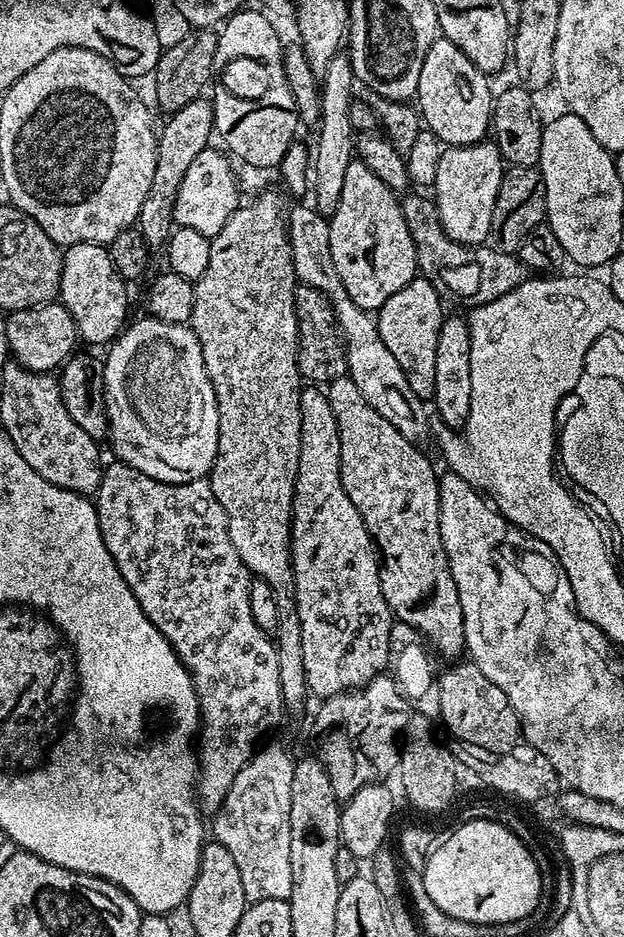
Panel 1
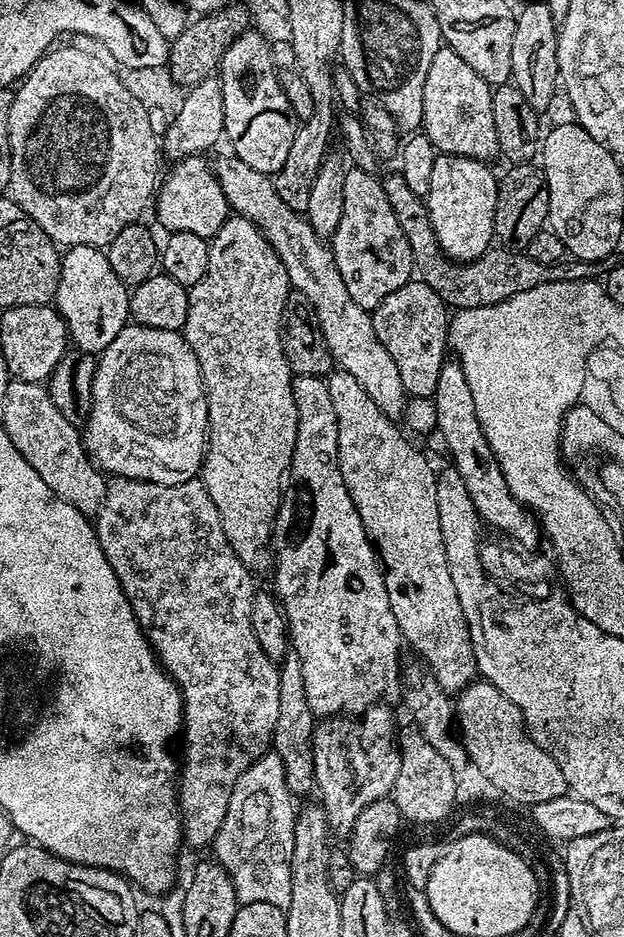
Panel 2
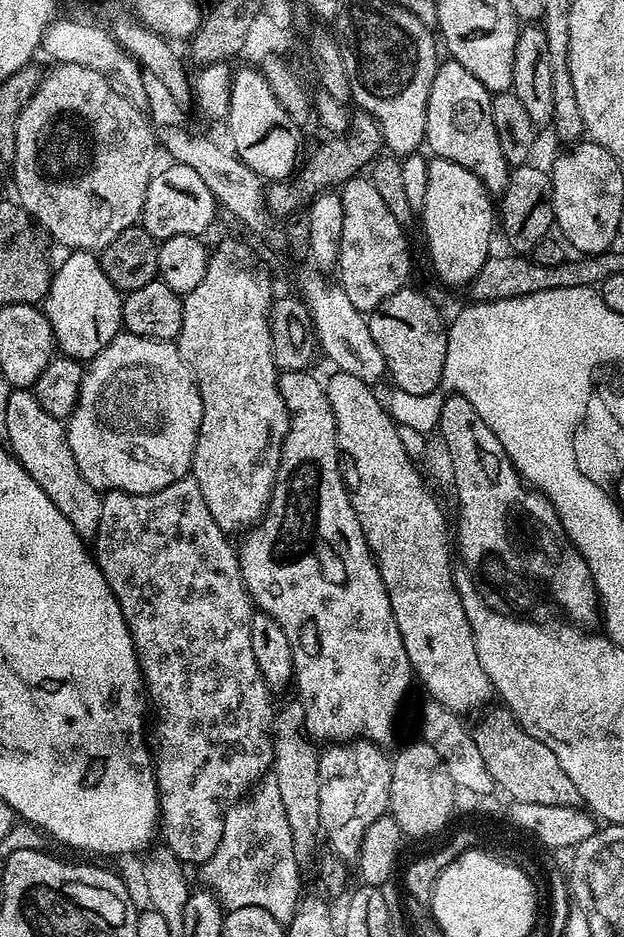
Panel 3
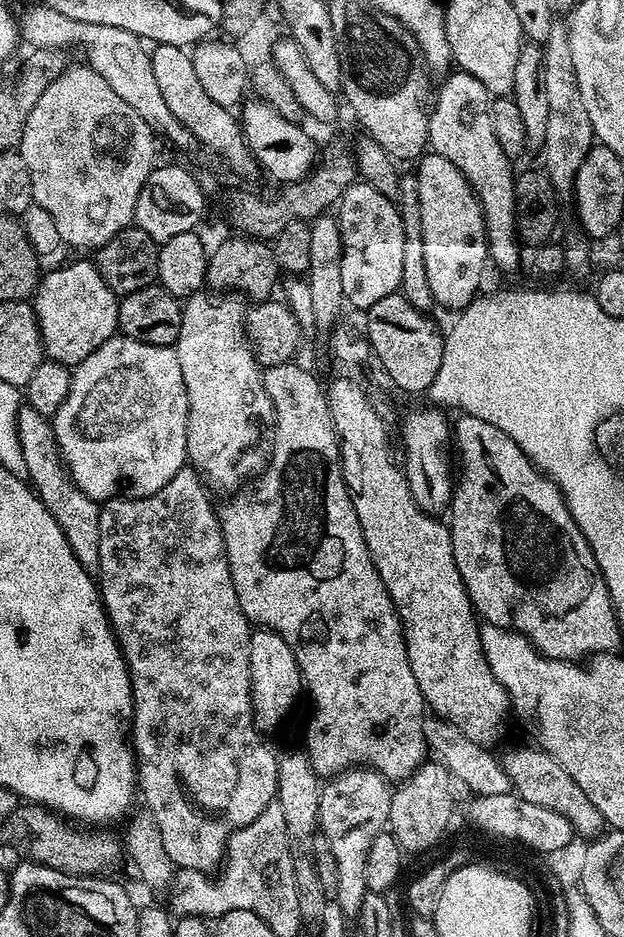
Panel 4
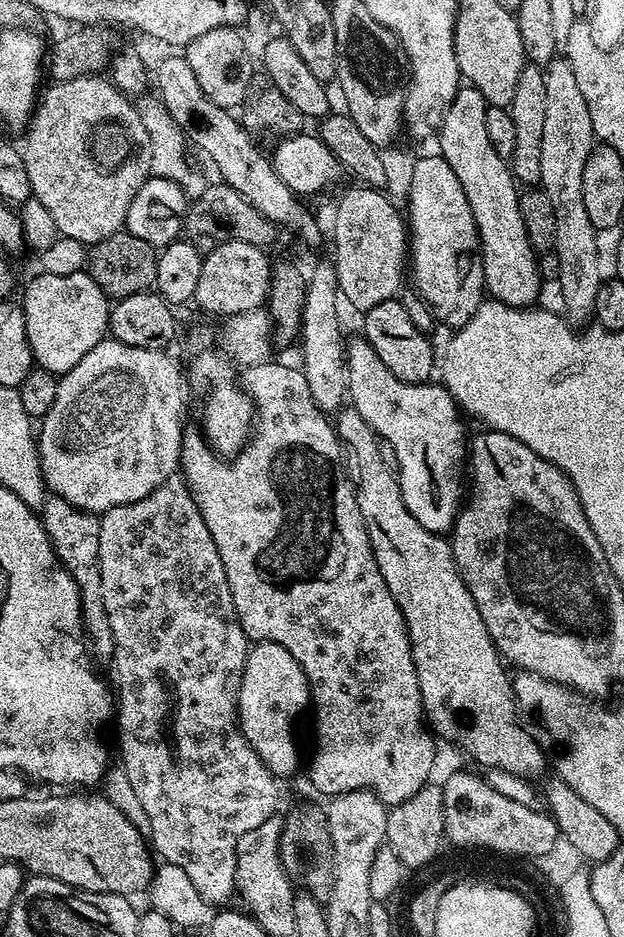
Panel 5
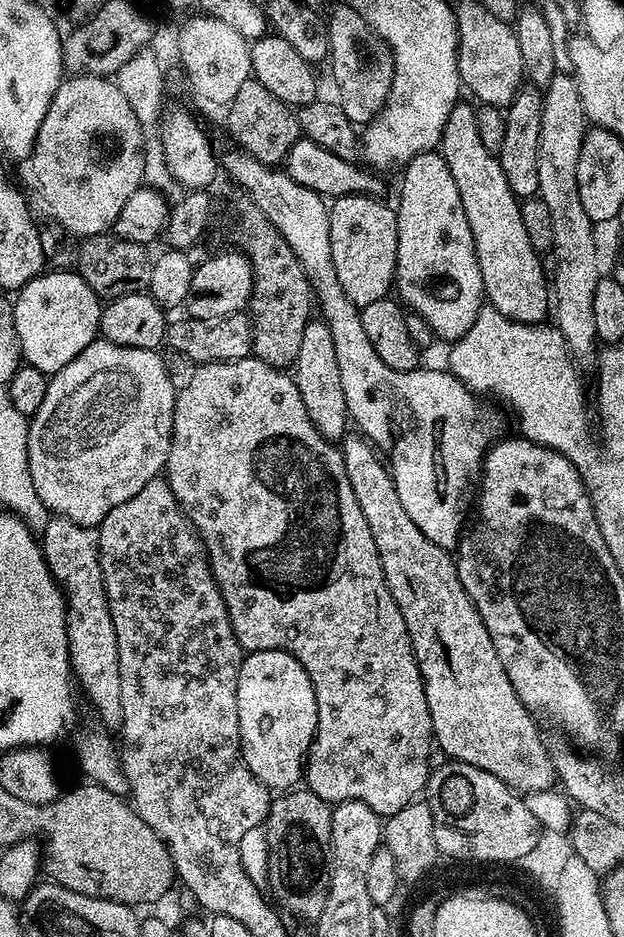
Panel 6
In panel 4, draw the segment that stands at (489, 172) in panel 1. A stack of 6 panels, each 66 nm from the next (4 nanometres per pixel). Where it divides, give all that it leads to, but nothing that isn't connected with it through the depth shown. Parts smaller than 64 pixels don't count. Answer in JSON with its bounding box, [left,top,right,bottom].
[414,154,489,309]

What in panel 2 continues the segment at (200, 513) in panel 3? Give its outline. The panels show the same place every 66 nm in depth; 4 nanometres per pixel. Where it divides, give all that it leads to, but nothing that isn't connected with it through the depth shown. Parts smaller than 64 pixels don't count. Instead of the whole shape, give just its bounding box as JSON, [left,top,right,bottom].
[94,476,280,848]

